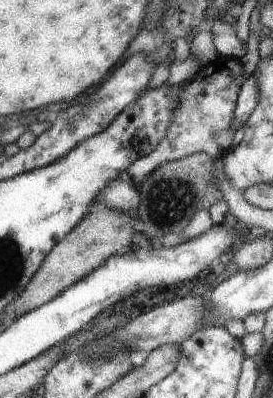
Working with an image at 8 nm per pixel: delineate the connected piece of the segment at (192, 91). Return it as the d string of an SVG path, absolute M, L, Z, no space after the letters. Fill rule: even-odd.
M219 56L212 63L202 67L194 74L192 81L181 94L181 104L173 114L173 122L167 128L165 138L161 140L159 148L151 154L141 157L129 167L130 178L138 185L142 185L149 174L165 162L173 162L193 153L206 152L211 156L224 157L233 147L231 124L235 120L235 109L241 87L248 79L243 78L243 65L238 58Z

